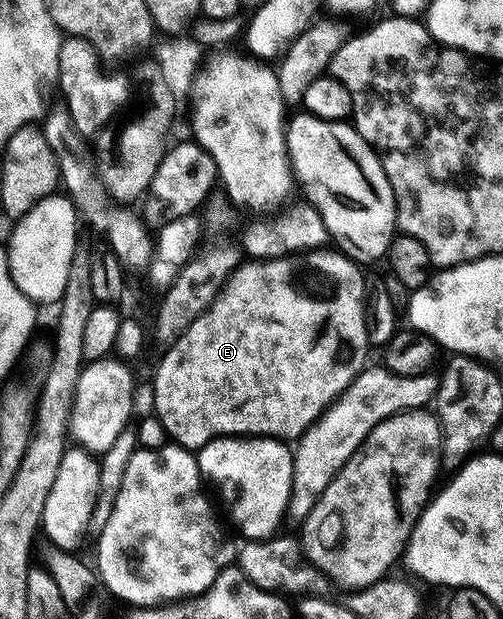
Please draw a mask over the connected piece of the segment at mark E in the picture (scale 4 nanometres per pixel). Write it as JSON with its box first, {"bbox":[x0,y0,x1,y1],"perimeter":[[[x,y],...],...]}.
{"bbox":[152,249,372,449],"perimeter":[[[318,249],[307,254],[310,256],[306,259],[306,279],[310,283],[302,283],[302,263],[298,259],[290,259],[294,257],[275,257],[261,261],[246,261],[250,263],[243,262],[227,281],[214,303],[170,343],[175,342],[163,353],[162,360],[159,361],[158,368],[154,371],[152,386],[154,415],[162,422],[167,436],[177,446],[197,449],[203,447],[208,441],[221,439],[224,435],[297,441],[341,397],[344,391],[352,385],[354,378],[367,366],[366,350],[371,350],[372,344],[366,332],[368,314],[366,279],[362,276],[361,269],[357,267],[359,264],[349,254],[346,256],[334,251],[322,250],[326,249]]]}

